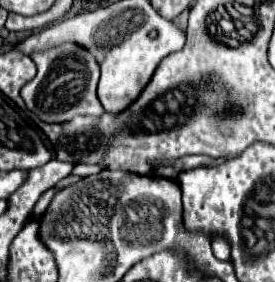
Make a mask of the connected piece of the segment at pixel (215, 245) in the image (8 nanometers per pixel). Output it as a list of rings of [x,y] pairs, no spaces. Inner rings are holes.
[[[222,233],[212,235],[212,251],[216,255],[216,259],[224,259],[230,261],[230,243]]]

